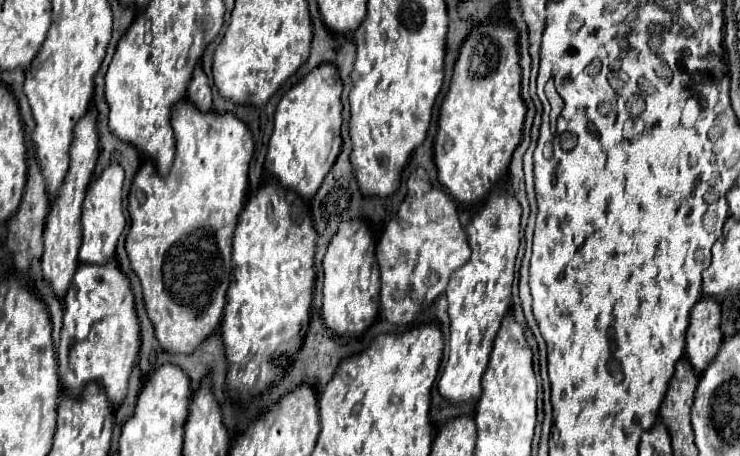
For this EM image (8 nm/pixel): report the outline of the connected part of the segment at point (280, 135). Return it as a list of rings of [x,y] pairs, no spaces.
[[[323,63],[293,89],[289,89],[277,105],[275,129],[269,141],[265,169],[279,185],[297,191],[303,199],[311,199],[319,191],[325,175],[337,161],[343,123],[341,91],[343,83],[337,67]]]

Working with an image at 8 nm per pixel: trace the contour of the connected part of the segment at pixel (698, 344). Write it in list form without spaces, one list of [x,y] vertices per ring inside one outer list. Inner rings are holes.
[[[699,299],[691,309],[685,355],[697,375],[701,375],[707,369],[709,361],[713,361],[717,349],[721,347],[723,333],[719,323],[721,323],[721,309],[717,301]]]

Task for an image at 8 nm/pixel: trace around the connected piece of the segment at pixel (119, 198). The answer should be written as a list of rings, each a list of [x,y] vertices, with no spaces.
[[[107,167],[103,175],[95,181],[91,181],[87,189],[87,197],[83,201],[83,245],[79,249],[79,261],[81,263],[105,263],[115,261],[115,249],[117,241],[127,225],[127,209],[123,207],[123,167]]]

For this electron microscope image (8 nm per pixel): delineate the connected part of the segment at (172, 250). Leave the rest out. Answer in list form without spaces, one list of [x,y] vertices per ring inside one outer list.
[[[187,101],[173,109],[171,125],[177,139],[177,153],[171,173],[161,177],[151,163],[139,167],[129,193],[131,229],[125,249],[133,271],[137,273],[147,315],[155,327],[159,345],[173,353],[193,353],[221,323],[225,295],[231,281],[231,241],[237,217],[245,205],[249,185],[249,161],[253,157],[253,139],[243,121],[225,113],[201,113]]]

